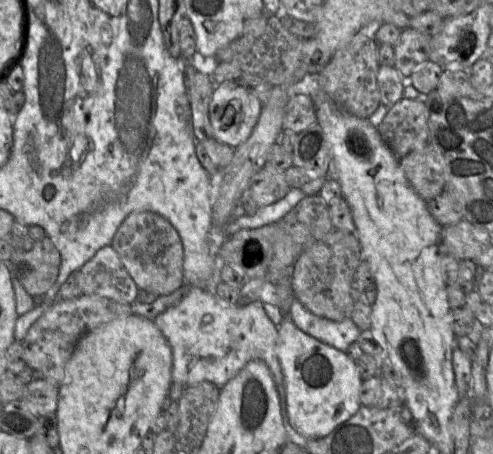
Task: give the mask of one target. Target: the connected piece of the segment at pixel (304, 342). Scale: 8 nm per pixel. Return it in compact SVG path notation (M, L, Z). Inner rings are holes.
M290 274L278 288L279 307L284 319L278 327L276 354L286 388L286 409L290 425L304 438L325 438L338 426L354 416L360 407L362 379L356 364L344 352L335 349L301 331L287 316L294 299Z

